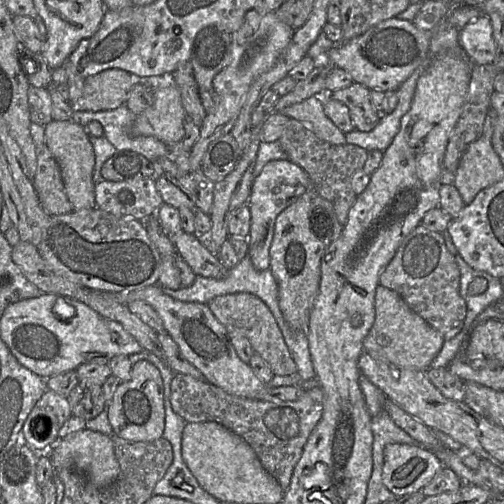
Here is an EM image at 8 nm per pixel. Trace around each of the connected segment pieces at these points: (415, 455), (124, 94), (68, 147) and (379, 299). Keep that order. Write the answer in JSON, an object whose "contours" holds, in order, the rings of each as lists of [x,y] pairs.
{"contours":[[[[388,444],[384,448],[382,481],[401,497],[421,491],[442,467],[436,452],[422,445]]],[[[112,68],[84,79],[83,93],[72,103],[73,111],[113,110],[125,104],[137,79],[127,71]]],[[[52,119],[45,127],[45,144],[60,166],[65,191],[73,210],[96,207],[94,192],[96,183],[93,180],[95,154],[86,128],[73,120],[57,121]]],[[[382,285],[376,289],[375,312],[375,322],[363,341],[364,351],[395,366],[427,371],[443,346],[444,335],[413,311],[400,294]]]]}

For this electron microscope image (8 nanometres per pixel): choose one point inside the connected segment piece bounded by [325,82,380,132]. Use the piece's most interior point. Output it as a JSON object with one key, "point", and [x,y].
{"point":[357,97]}

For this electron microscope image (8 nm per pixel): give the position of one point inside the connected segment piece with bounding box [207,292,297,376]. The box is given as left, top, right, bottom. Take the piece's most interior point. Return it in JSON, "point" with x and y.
{"point":[245,314]}

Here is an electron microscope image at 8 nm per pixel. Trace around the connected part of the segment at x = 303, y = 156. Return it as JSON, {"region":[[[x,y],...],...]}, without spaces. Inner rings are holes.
{"region":[[[290,118],[278,142],[289,160],[308,173],[318,194],[332,203],[339,222],[345,226],[349,212],[358,197],[352,187],[352,178],[357,170],[363,169],[368,151],[355,144],[334,145],[324,141],[305,124],[293,118]]]}

